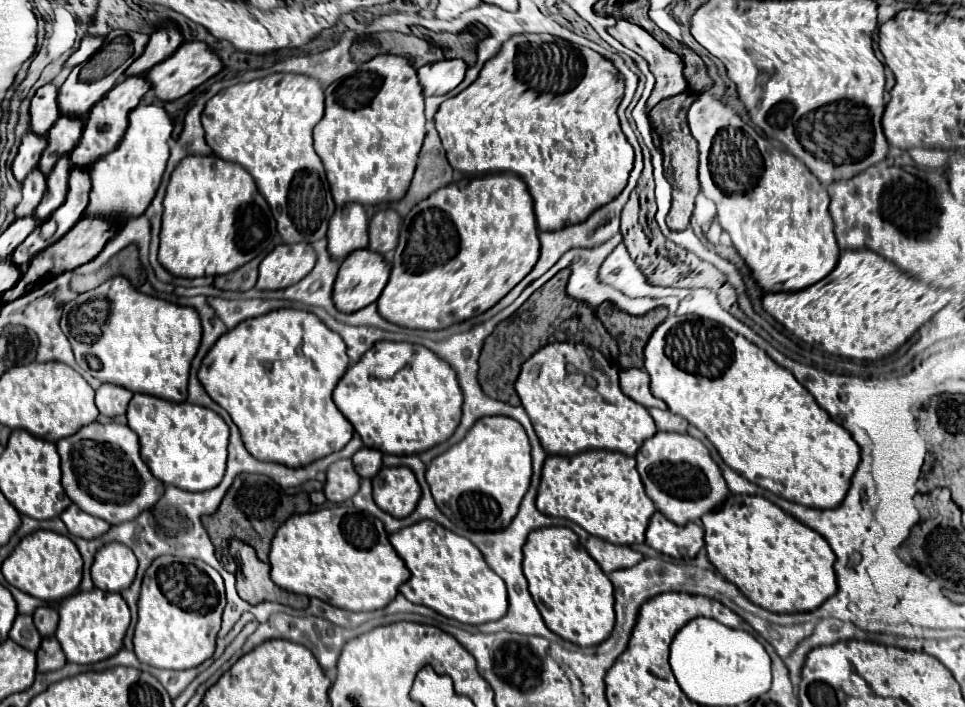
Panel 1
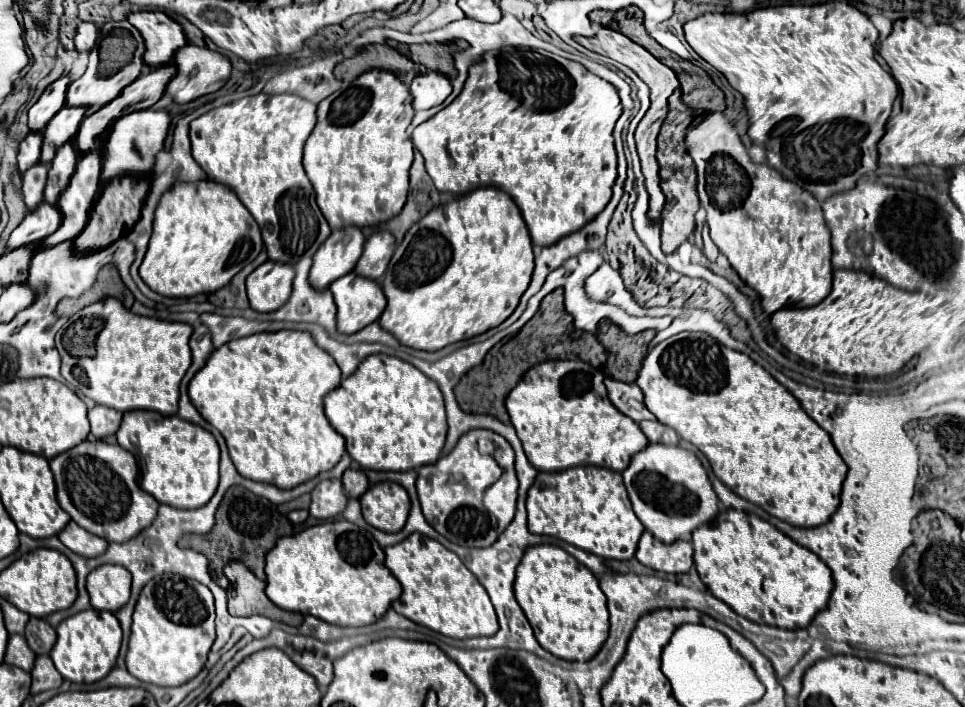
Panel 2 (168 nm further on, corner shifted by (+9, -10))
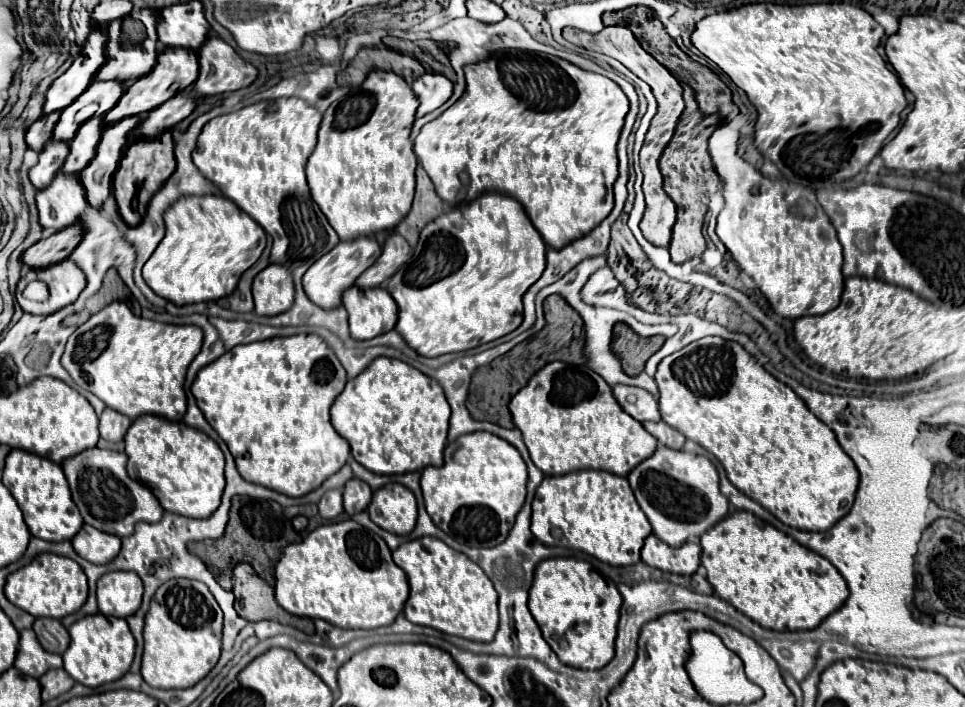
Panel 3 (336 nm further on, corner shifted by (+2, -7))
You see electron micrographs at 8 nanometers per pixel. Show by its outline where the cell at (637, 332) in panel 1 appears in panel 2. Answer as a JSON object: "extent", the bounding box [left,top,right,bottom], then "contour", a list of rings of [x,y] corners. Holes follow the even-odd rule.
{"extent":[598,324,654,382],"contour":[[[614,324],[608,328],[608,332],[598,334],[598,340],[608,350],[608,362],[604,370],[606,376],[616,378],[620,382],[634,382],[640,364],[648,352],[648,344],[654,336],[654,330],[644,330],[636,336],[630,336]]]}

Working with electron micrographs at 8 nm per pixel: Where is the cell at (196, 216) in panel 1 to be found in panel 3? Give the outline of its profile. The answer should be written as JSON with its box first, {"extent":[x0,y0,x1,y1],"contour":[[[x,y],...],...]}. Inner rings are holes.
{"extent":[143,197,267,305],"contour":[[[181,197],[165,211],[167,233],[143,265],[147,285],[175,305],[217,301],[231,295],[239,277],[261,257],[267,235],[245,211],[225,197]]]}

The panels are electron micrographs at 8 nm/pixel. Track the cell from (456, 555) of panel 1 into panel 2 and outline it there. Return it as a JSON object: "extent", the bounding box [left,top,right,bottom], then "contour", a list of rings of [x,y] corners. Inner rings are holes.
{"extent":[384,534,498,638],"contour":[[[410,534],[400,544],[384,548],[384,552],[388,570],[402,584],[400,598],[392,602],[392,608],[398,614],[450,638],[492,636],[498,630],[496,610],[488,592],[462,560],[440,542],[424,534]]]}

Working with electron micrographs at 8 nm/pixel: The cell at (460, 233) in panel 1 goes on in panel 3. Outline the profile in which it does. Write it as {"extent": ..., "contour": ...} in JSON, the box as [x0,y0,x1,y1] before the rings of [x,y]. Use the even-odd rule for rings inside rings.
{"extent":[387,193,547,357],"contour":[[[485,193],[471,203],[455,207],[421,231],[413,257],[387,283],[387,291],[399,305],[395,329],[399,329],[409,347],[423,357],[469,351],[515,331],[523,317],[521,297],[545,269],[545,251],[547,245],[543,237],[531,225],[519,201],[509,195]]]}

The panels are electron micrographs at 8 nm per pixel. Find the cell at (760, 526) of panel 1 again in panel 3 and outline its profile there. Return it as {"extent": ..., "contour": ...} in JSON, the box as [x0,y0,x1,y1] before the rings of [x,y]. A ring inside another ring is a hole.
{"extent":[701,511,849,631],"contour":[[[733,511],[733,513],[729,513],[723,521],[719,521],[715,527],[711,527],[707,533],[701,535],[701,547],[703,547],[701,563],[703,563],[703,567],[707,569],[707,581],[713,585],[715,595],[721,597],[723,601],[731,603],[737,611],[741,611],[743,615],[747,615],[749,619],[753,619],[755,623],[759,623],[759,625],[765,627],[765,629],[773,629],[773,631],[801,631],[801,629],[815,629],[825,617],[829,617],[833,611],[837,611],[837,609],[845,603],[845,599],[849,597],[849,589],[847,589],[845,579],[841,577],[841,573],[839,573],[839,571],[837,571],[837,569],[835,569],[825,557],[821,557],[821,555],[817,555],[815,551],[811,551],[811,549],[799,545],[793,537],[789,537],[789,535],[777,531],[773,525],[765,523],[763,519],[755,517],[755,515],[749,513],[749,511]]]}

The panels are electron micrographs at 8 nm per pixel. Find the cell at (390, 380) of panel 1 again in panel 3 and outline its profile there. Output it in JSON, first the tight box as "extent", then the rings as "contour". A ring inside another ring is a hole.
{"extent":[331,357,451,475],"contour":[[[389,357],[375,359],[353,379],[353,387],[347,381],[331,407],[331,423],[351,445],[355,461],[377,475],[401,475],[443,465],[449,415],[451,409],[439,383]]]}

